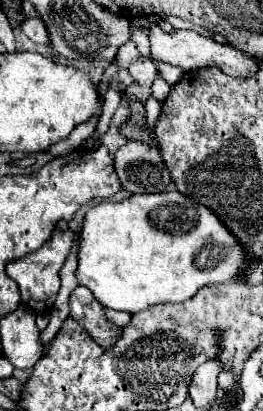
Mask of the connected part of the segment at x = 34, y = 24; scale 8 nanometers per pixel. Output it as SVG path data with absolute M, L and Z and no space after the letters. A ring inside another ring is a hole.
M34 17L34 19L28 19L22 23L20 27L28 39L32 39L34 43L48 43L48 35L44 33L44 23L40 23L40 17Z

